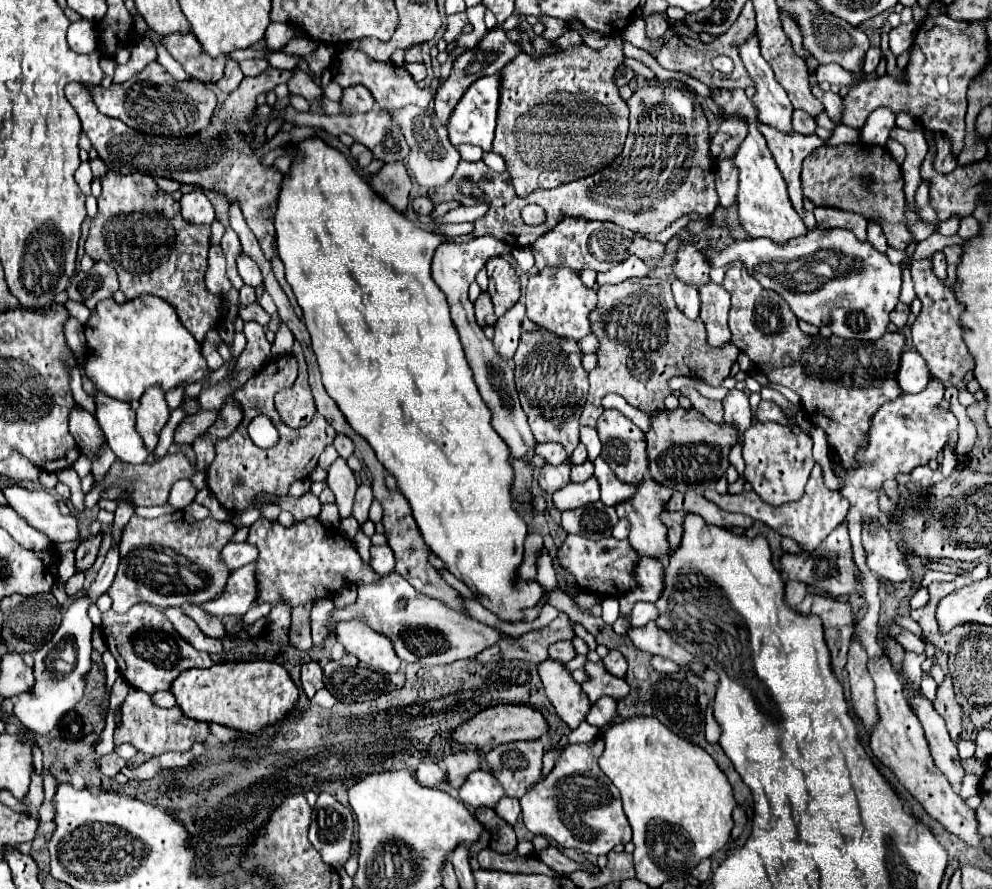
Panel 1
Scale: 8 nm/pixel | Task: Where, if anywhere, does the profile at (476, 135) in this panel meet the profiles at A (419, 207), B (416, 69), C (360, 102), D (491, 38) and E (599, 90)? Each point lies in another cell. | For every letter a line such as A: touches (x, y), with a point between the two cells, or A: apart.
A: apart
B: apart
C: apart
D: touches (465, 92)
E: touches (497, 111)

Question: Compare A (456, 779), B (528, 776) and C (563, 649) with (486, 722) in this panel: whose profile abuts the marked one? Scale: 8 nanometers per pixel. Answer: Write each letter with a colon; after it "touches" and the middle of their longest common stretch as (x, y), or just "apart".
A: touches (469, 747)
B: touches (513, 741)
C: apart

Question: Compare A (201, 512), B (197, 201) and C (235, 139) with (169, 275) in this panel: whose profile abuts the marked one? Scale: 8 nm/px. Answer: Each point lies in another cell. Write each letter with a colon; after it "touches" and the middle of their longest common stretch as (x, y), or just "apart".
A: apart
B: touches (190, 221)
C: touches (132, 173)

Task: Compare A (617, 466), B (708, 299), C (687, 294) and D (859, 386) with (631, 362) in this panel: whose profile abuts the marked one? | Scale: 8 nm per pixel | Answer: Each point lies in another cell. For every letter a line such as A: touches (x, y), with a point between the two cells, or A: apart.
A: touches (599, 418)
B: touches (706, 335)
C: touches (678, 307)
D: touches (735, 345)

